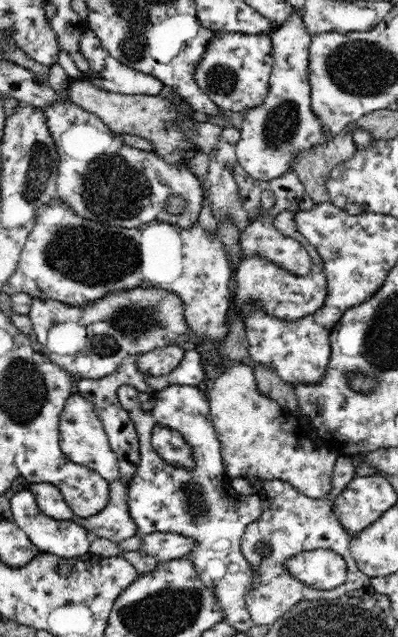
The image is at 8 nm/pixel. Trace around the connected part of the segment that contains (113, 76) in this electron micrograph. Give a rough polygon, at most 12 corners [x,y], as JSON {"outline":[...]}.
{"outline":[[90,28],[80,50],[90,68],[79,80],[119,95],[156,96],[154,76],[110,56]]}

